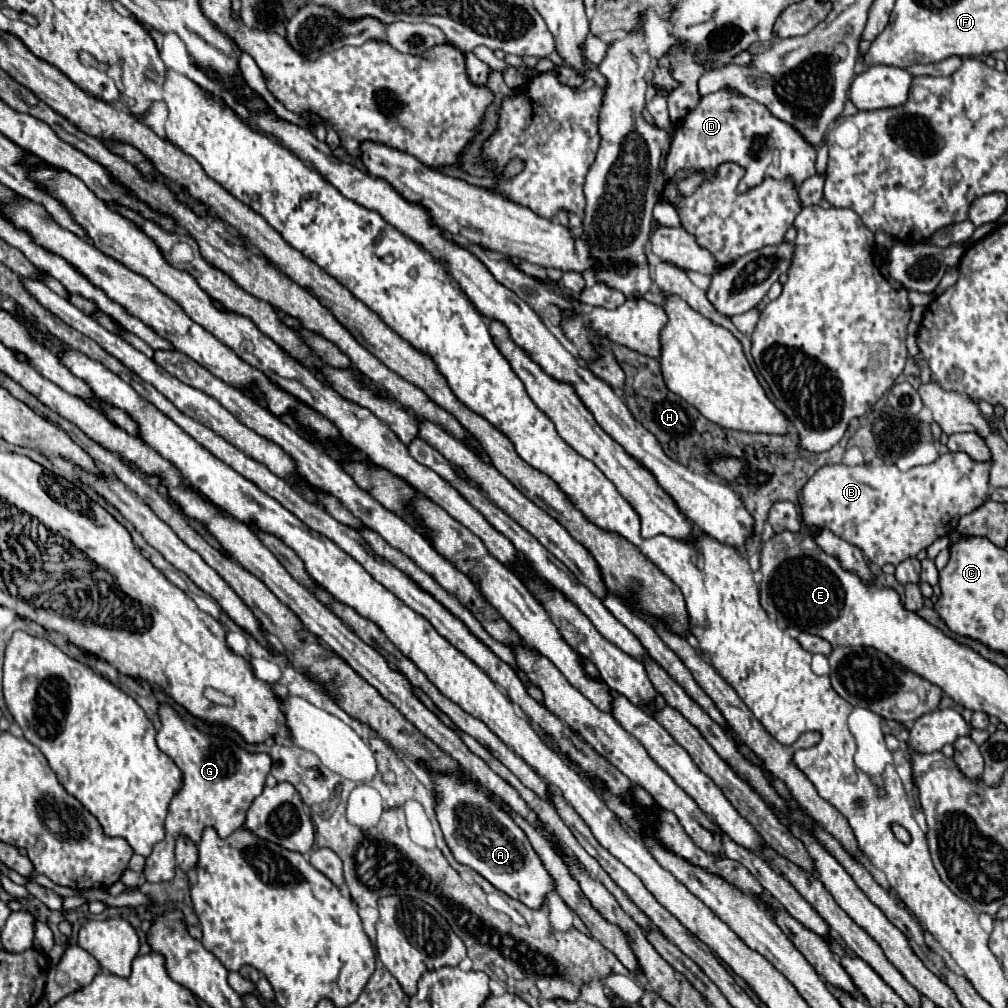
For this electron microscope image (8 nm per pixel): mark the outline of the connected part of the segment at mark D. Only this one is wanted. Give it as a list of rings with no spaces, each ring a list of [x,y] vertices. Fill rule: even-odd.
[[[721,90],[703,96],[697,108],[675,124],[675,136],[665,160],[665,170],[669,176],[681,168],[699,170],[699,174],[679,182],[679,192],[687,196],[705,180],[709,180],[713,168],[721,162],[737,162],[747,170],[739,184],[739,192],[759,184],[765,176],[791,176],[797,184],[801,184],[805,178],[815,174],[815,148],[807,144],[807,140],[803,140],[803,136],[799,136],[791,124],[783,124],[783,120],[775,118],[763,104],[737,92]]]

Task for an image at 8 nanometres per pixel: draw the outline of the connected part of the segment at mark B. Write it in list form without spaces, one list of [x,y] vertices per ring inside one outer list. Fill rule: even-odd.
[[[947,452],[939,456],[933,464],[917,466],[907,472],[901,472],[895,464],[863,464],[863,466],[845,466],[833,464],[819,468],[813,478],[803,488],[801,514],[811,528],[829,528],[835,536],[859,546],[863,554],[877,566],[887,562],[899,564],[909,556],[917,556],[921,550],[929,548],[939,536],[947,536],[957,528],[957,522],[963,514],[973,512],[989,496],[989,468],[991,462],[973,462],[963,452]]]

